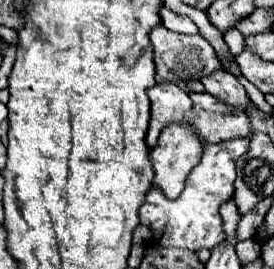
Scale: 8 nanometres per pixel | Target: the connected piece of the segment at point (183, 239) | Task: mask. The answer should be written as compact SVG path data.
M248 138L206 144L204 156L198 166L186 178L186 186L176 200L168 200L158 188L150 188L144 206L140 208L140 224L152 230L154 244L168 248L184 248L190 252L200 252L204 248L212 250L224 240L224 228L220 222L220 206L232 198L236 180L236 158L248 150Z

